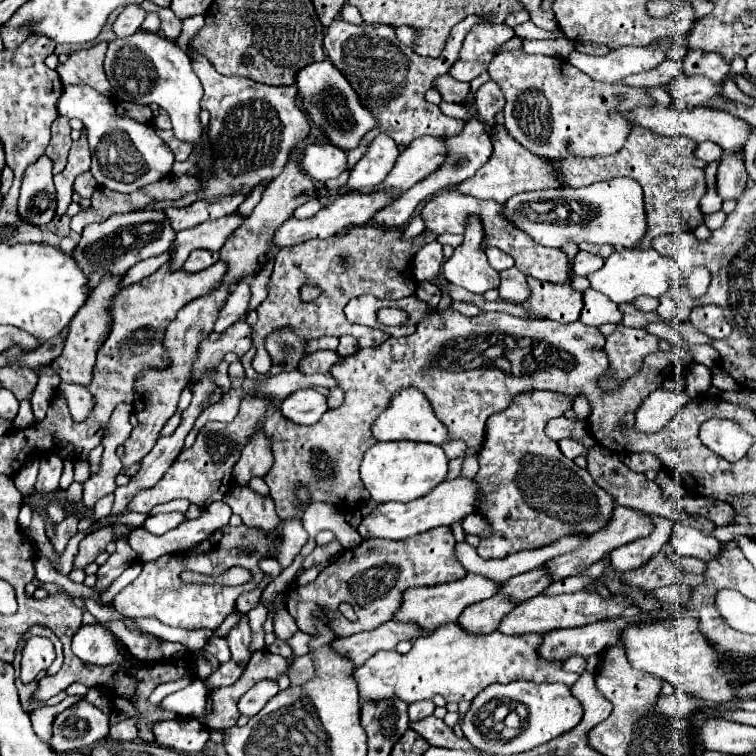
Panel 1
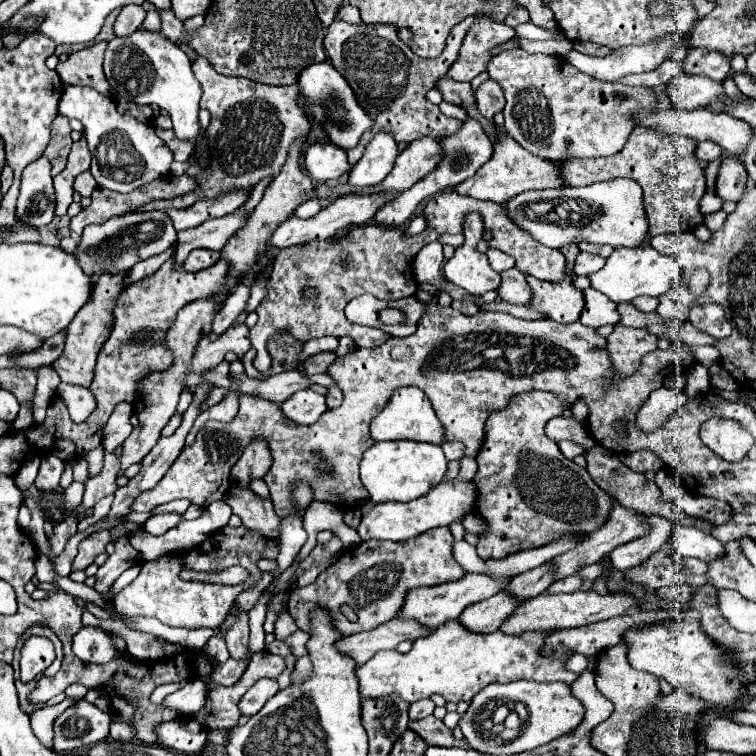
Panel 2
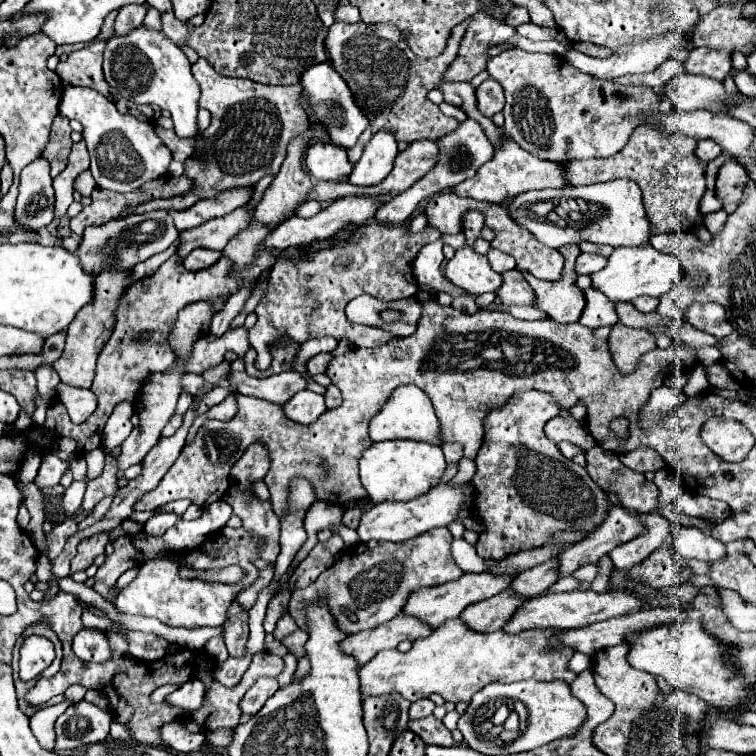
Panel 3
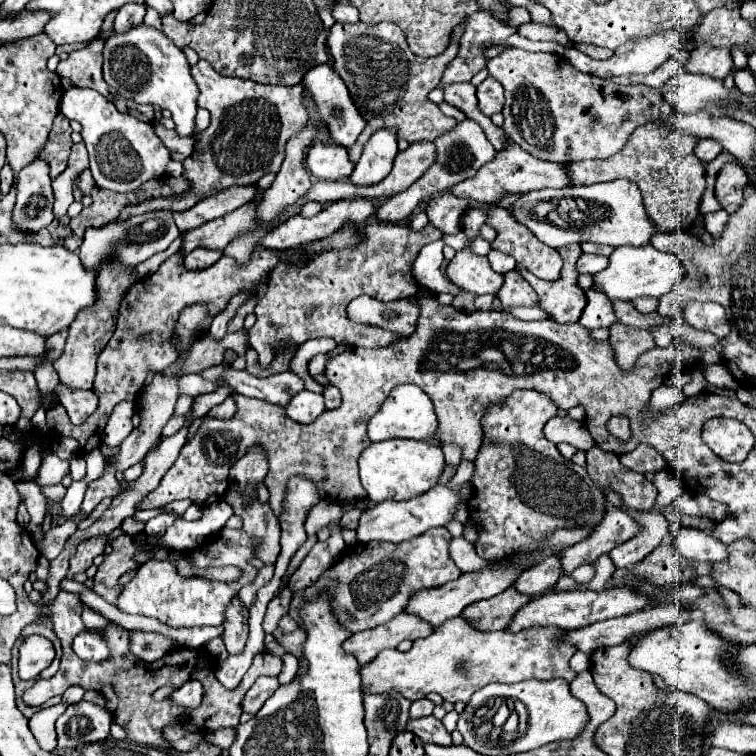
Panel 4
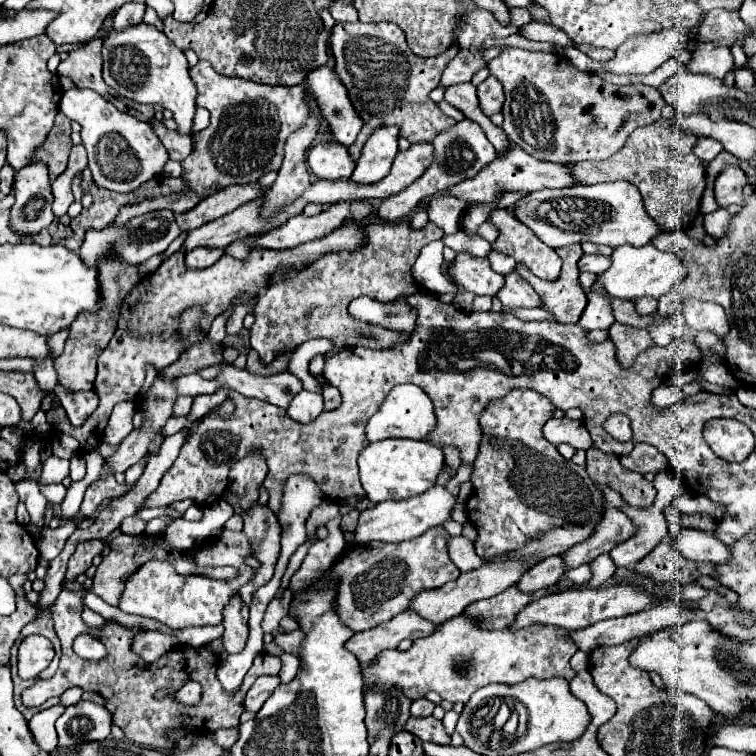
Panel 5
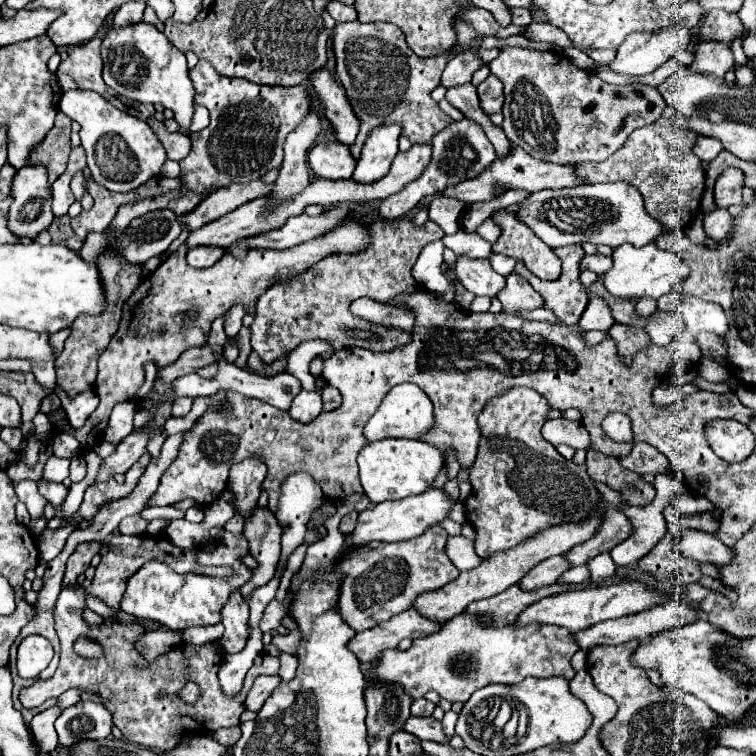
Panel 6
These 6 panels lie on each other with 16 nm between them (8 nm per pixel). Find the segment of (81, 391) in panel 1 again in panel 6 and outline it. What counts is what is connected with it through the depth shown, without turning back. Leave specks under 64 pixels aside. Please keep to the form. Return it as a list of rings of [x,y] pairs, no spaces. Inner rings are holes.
[[[60,388],[54,390],[54,392],[60,396],[60,400],[62,400],[64,408],[66,408],[66,414],[68,414],[68,422],[70,422],[72,428],[82,428],[84,422],[88,420],[88,416],[98,406],[98,396],[96,396],[94,390],[80,392],[74,398],[70,398],[66,392],[60,392]]]

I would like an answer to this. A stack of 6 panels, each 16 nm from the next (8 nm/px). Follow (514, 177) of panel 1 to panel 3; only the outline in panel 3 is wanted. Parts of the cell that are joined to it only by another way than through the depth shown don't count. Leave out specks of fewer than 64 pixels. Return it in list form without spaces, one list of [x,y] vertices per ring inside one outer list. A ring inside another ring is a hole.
[[[504,138],[504,148],[496,148],[494,158],[484,164],[478,174],[470,180],[464,180],[452,188],[454,194],[464,198],[474,198],[480,202],[502,202],[508,196],[516,196],[528,190],[544,190],[544,188],[564,188],[568,186],[564,168],[554,162],[544,162],[540,158],[534,158],[532,154],[524,152],[518,144],[512,144],[508,138]]]

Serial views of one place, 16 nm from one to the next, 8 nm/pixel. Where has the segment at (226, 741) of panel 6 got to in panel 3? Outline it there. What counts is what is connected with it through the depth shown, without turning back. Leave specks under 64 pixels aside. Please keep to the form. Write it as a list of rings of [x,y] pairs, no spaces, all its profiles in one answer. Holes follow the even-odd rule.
[[[218,729],[207,733],[207,740],[214,746],[227,748],[232,741],[232,729]]]

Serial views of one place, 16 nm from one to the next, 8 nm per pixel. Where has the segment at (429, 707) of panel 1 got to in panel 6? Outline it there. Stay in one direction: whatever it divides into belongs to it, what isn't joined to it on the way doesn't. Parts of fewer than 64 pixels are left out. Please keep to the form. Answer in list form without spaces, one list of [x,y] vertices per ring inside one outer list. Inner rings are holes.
[[[420,698],[420,700],[414,700],[412,704],[412,714],[414,716],[432,716],[436,704],[434,702],[428,702],[426,698]]]

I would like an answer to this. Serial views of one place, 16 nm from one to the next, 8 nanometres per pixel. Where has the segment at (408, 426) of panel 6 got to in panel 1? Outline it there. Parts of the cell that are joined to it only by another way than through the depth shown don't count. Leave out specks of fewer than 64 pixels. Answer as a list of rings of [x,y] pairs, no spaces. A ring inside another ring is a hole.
[[[402,388],[392,396],[386,410],[374,420],[372,436],[376,440],[414,440],[414,442],[430,442],[438,446],[448,442],[448,430],[436,418],[428,398],[416,388]]]

